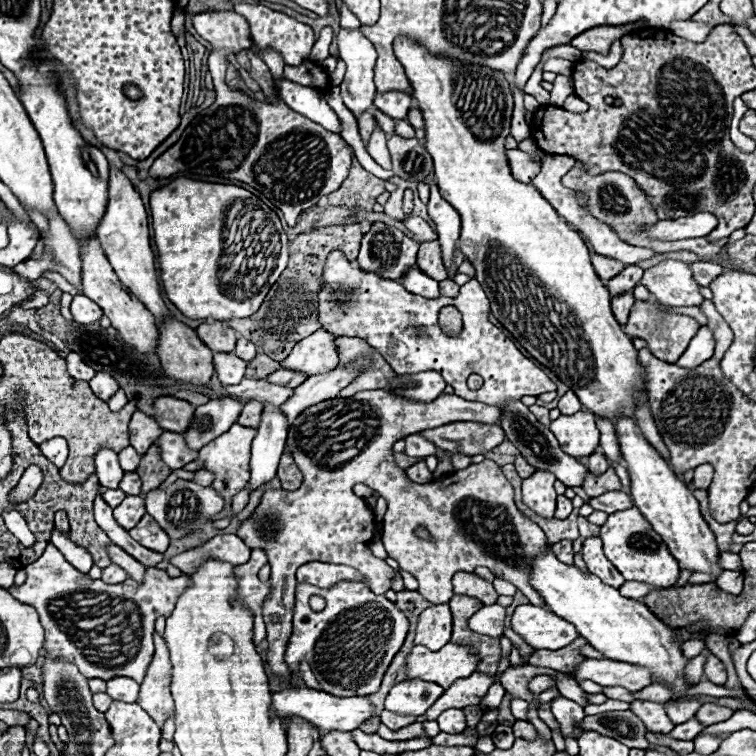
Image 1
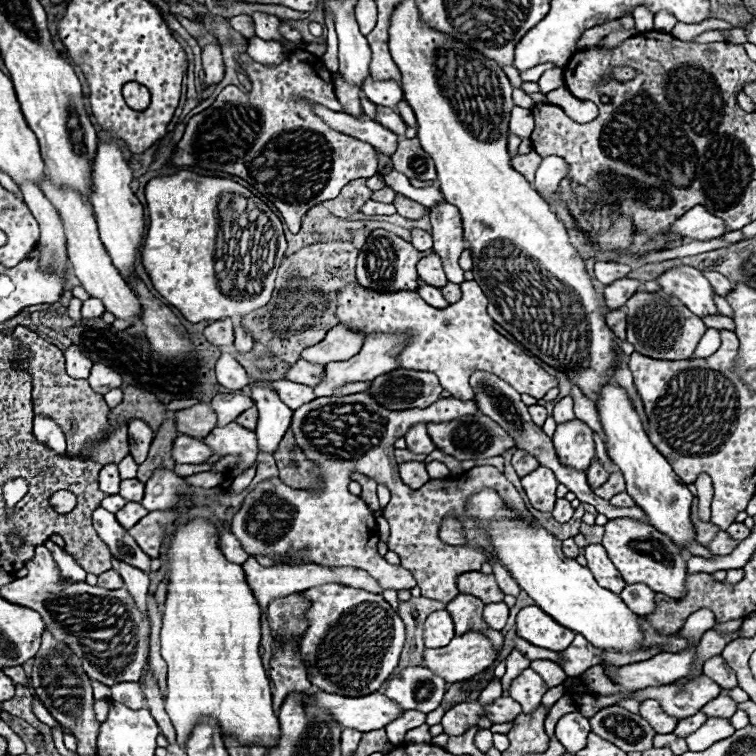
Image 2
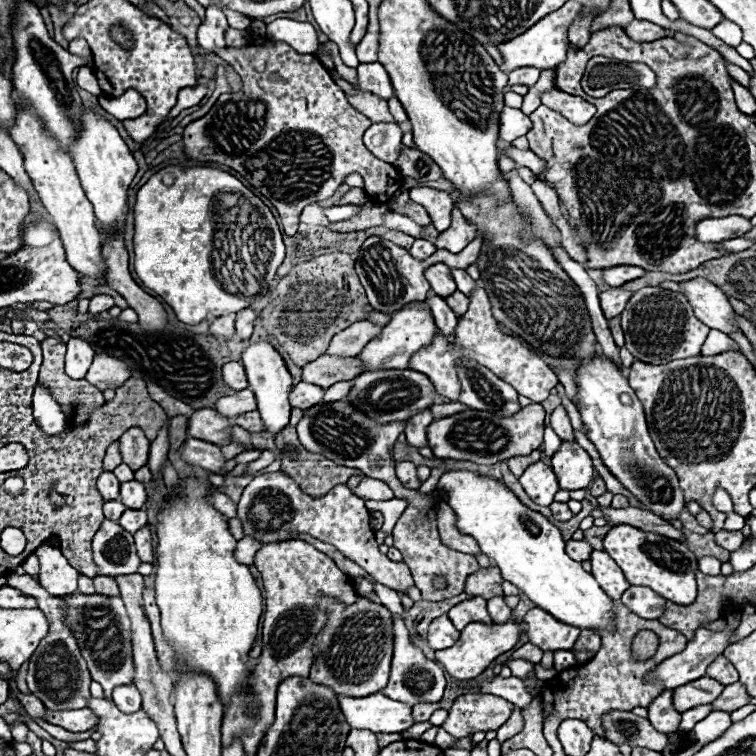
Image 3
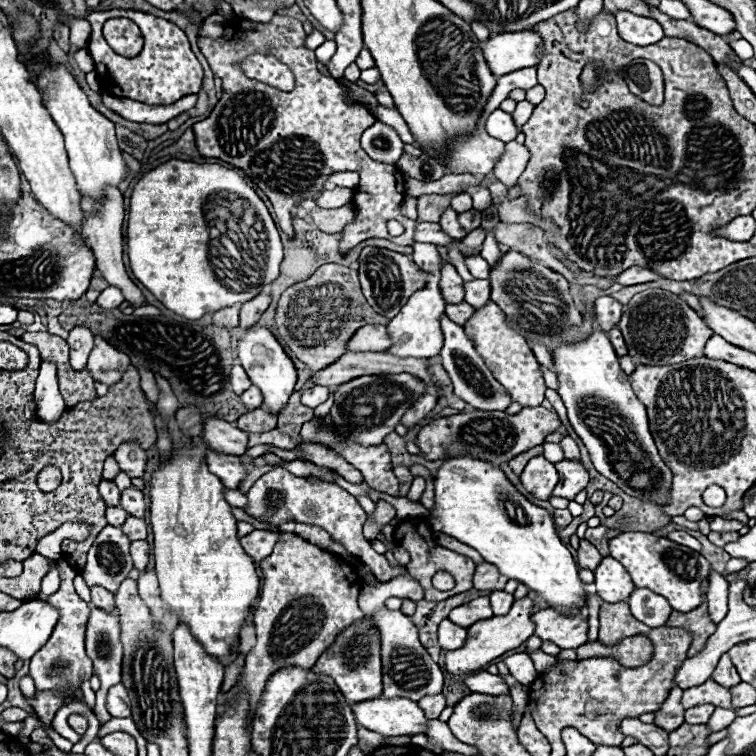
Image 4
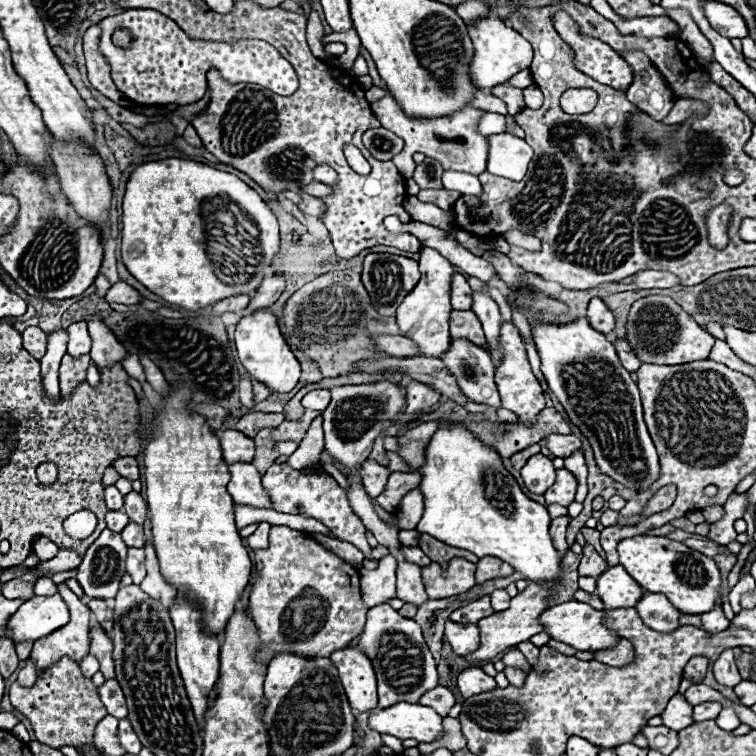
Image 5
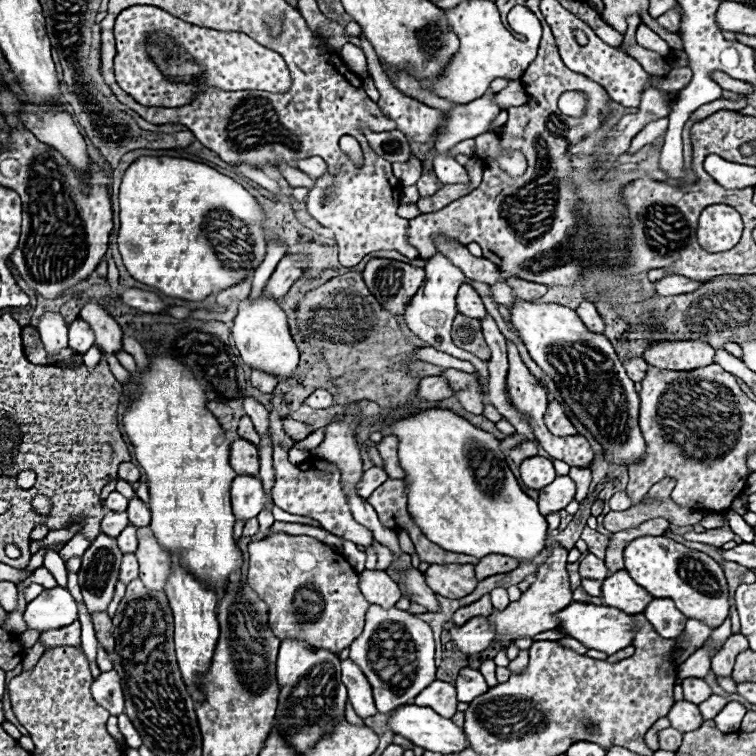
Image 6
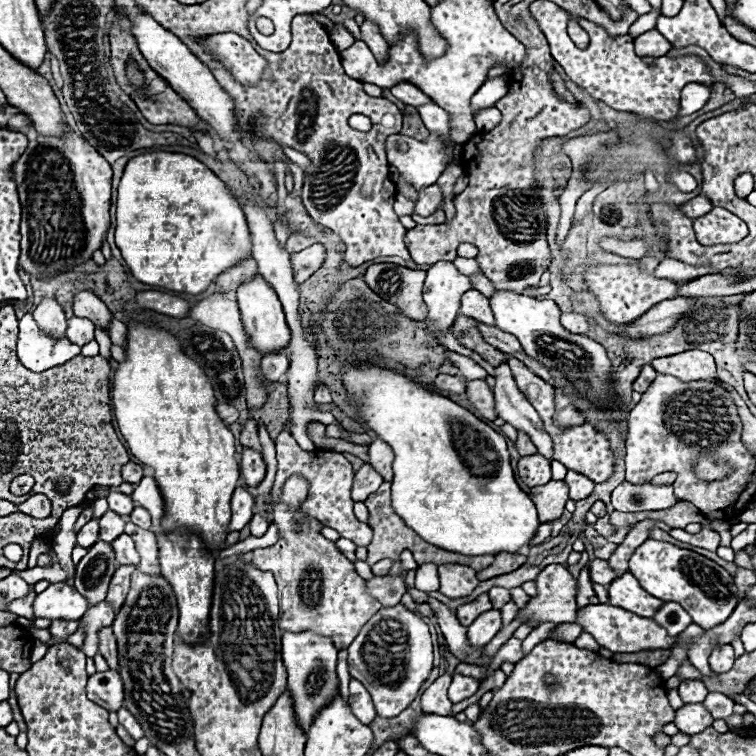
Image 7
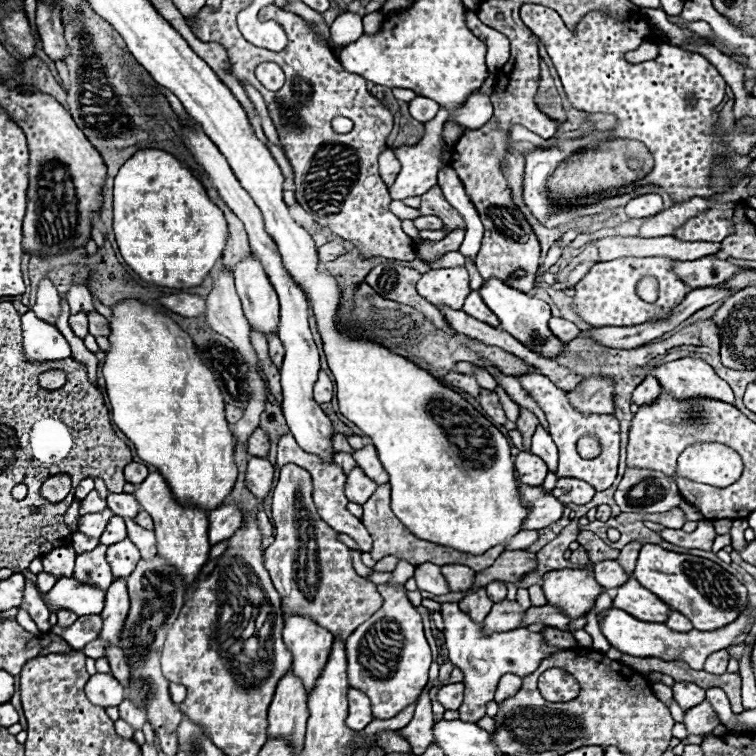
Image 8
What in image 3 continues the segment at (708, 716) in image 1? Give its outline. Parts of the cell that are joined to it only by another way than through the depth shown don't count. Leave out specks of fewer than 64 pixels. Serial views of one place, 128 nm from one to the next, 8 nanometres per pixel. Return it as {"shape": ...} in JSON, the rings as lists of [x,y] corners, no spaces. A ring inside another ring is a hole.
{"shape":[[[736,682],[736,684],[728,684],[722,690],[722,694],[712,702],[712,708],[720,708],[720,712],[730,714],[746,704],[748,704],[748,692],[740,682]]]}

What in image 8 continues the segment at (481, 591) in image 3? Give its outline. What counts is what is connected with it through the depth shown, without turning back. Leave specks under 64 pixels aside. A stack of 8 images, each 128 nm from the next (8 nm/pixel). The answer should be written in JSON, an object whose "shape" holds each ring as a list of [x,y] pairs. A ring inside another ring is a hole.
{"shape":[[[504,550],[490,568],[476,574],[474,586],[486,586],[492,580],[514,582],[520,580],[524,574],[532,572],[534,568],[536,568],[536,554],[528,550]]]}

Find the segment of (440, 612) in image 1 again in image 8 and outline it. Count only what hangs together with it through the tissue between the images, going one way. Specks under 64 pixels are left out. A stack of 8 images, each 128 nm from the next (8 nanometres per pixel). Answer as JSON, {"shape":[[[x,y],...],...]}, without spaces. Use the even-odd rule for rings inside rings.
{"shape":[[[502,600],[496,602],[490,610],[490,614],[484,620],[484,628],[482,632],[488,636],[492,632],[508,632],[518,628],[520,620],[522,620],[524,610],[520,608],[518,602],[510,602],[510,600]]]}

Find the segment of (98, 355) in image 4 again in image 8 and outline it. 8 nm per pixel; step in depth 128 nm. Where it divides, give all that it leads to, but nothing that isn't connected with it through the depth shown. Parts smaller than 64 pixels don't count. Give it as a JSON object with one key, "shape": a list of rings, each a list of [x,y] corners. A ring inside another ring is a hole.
{"shape":[[[76,284],[76,286],[70,288],[70,292],[68,292],[68,304],[70,304],[72,314],[76,314],[76,312],[86,312],[88,314],[88,312],[96,310],[90,290],[86,286],[80,286],[80,284]]]}

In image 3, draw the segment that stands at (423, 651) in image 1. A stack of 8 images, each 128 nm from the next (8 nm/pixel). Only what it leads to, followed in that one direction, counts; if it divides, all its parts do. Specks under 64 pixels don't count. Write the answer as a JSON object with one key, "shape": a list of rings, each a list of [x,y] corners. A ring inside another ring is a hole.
{"shape":[[[508,620],[506,624],[492,624],[492,626],[472,622],[460,632],[460,638],[454,646],[436,652],[436,662],[456,680],[470,680],[470,678],[476,678],[478,674],[482,674],[490,666],[490,662],[496,660],[500,654],[512,650],[516,646],[520,634],[522,634],[520,624],[514,624],[512,620]]]}

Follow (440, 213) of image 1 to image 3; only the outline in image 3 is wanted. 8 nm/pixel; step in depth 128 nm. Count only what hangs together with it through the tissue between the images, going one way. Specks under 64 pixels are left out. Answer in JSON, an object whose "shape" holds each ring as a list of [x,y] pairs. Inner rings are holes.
{"shape":[[[454,208],[452,210],[452,224],[448,226],[448,230],[438,232],[436,248],[442,246],[442,248],[458,254],[460,248],[468,246],[474,238],[476,238],[476,228],[472,224],[468,224],[468,220],[460,214],[458,208]],[[452,268],[450,272],[452,272],[452,278],[456,280],[458,290],[460,290],[460,292],[464,292],[464,294],[468,296],[468,294],[472,292],[472,288],[474,288],[472,284],[474,284],[476,280],[472,280],[472,278],[470,278],[470,276],[468,276],[464,270],[460,270],[460,268]]]}

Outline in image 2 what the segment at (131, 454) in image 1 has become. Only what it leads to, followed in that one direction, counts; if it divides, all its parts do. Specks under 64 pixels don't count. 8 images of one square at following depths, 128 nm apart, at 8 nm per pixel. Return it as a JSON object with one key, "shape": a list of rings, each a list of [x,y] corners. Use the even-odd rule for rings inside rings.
{"shape":[[[128,454],[128,456],[118,464],[118,470],[120,470],[120,476],[122,476],[122,478],[136,478],[136,470],[138,470],[138,466],[134,464],[132,456]]]}

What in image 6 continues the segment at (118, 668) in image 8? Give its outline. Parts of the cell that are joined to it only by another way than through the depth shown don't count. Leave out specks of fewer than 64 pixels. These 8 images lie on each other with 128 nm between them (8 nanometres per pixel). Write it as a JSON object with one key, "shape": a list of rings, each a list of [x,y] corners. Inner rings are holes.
{"shape":[[[108,612],[92,614],[92,622],[94,622],[94,630],[96,630],[96,638],[98,638],[100,646],[104,646],[108,652],[112,652],[112,648],[115,646],[115,635]]]}

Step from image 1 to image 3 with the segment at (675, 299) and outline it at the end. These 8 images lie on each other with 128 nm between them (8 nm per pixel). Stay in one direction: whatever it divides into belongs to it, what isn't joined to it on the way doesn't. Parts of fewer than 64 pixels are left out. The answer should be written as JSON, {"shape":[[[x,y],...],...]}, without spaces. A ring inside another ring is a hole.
{"shape":[[[694,278],[688,282],[680,282],[680,288],[682,288],[682,294],[688,298],[688,302],[692,304],[692,310],[698,316],[698,320],[702,320],[708,328],[714,328],[726,334],[738,328],[734,310],[726,294],[720,292],[716,284],[704,278]]]}

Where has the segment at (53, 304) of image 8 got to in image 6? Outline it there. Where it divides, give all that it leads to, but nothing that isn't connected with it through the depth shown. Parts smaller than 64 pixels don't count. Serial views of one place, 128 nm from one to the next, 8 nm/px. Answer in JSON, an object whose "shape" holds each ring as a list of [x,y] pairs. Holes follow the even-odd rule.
{"shape":[[[46,312],[40,318],[38,332],[44,344],[44,350],[48,352],[50,360],[56,360],[64,348],[68,348],[68,324],[60,314]]]}

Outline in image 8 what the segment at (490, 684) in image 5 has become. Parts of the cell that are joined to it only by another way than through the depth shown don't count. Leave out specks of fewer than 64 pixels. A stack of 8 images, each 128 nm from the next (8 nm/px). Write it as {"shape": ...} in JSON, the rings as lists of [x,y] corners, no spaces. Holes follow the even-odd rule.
{"shape":[[[462,682],[448,684],[448,686],[440,688],[440,692],[438,692],[438,700],[444,704],[446,710],[458,710],[462,704],[462,696],[464,696],[464,684]]]}

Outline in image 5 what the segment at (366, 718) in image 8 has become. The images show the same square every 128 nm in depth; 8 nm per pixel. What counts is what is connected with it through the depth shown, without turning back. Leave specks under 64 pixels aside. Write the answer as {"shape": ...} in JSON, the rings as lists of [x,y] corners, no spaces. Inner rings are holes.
{"shape":[[[348,646],[332,652],[330,660],[338,668],[338,676],[346,690],[350,706],[358,712],[370,712],[376,708],[376,674],[370,658],[358,646]]]}

